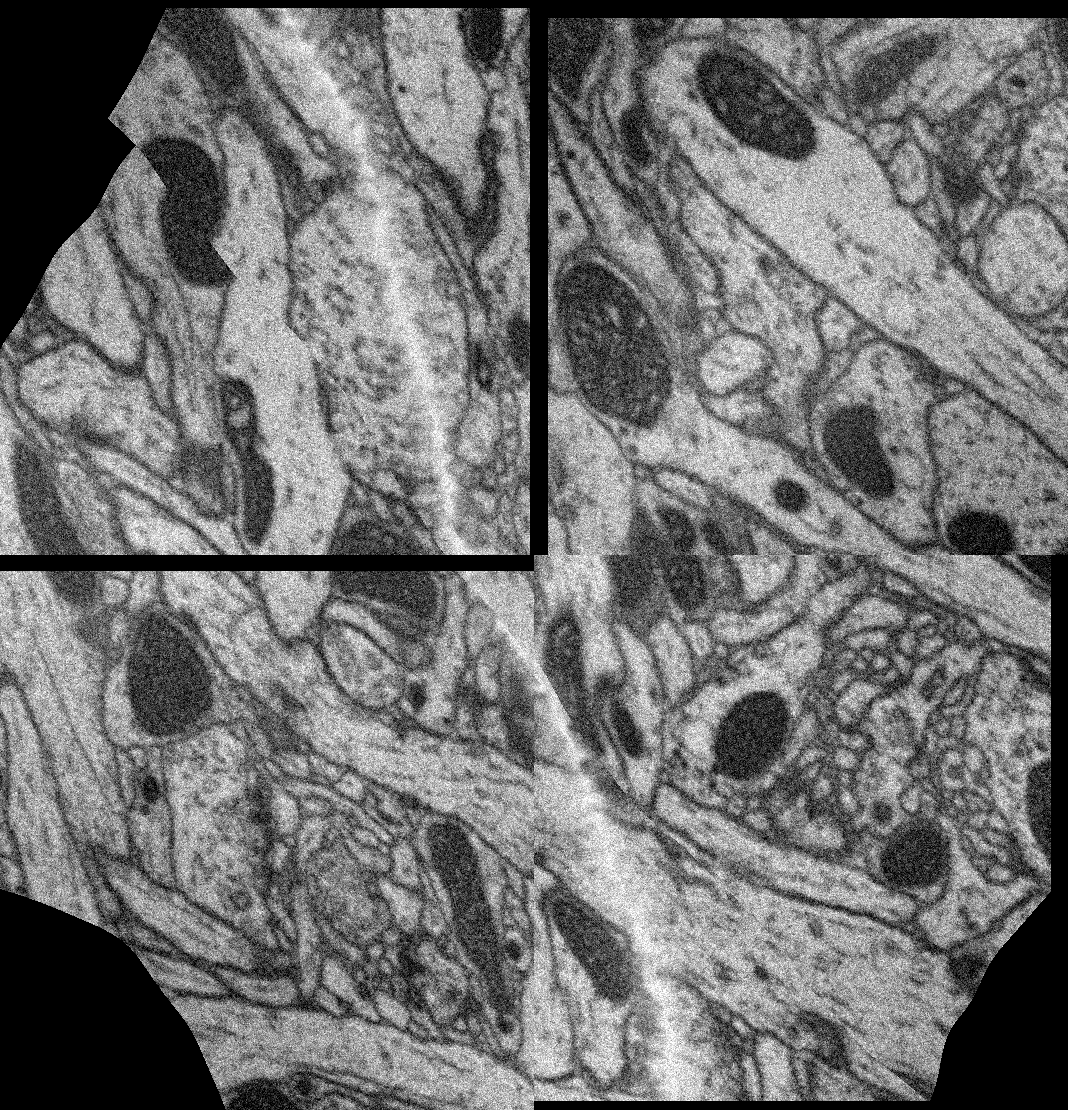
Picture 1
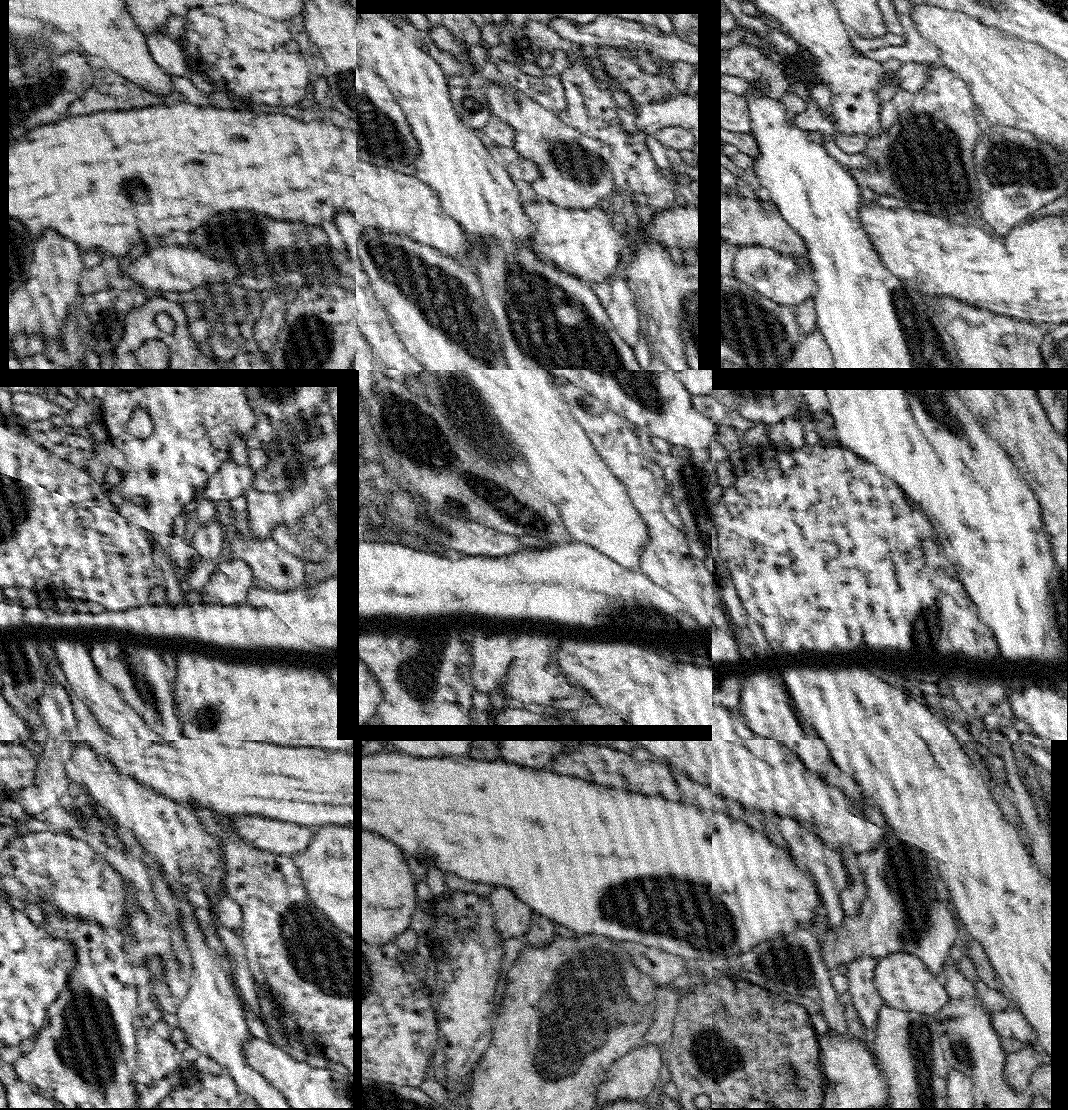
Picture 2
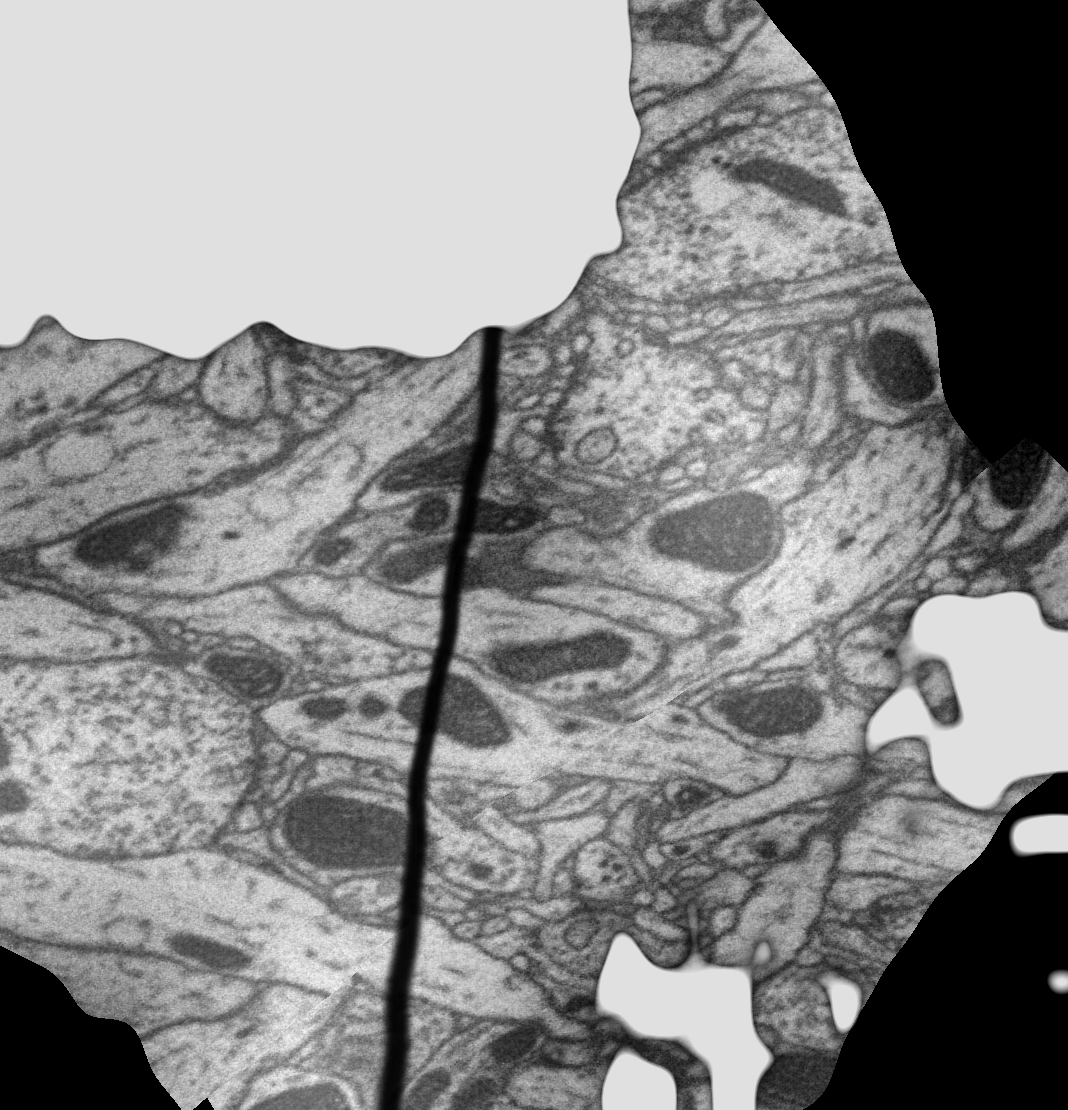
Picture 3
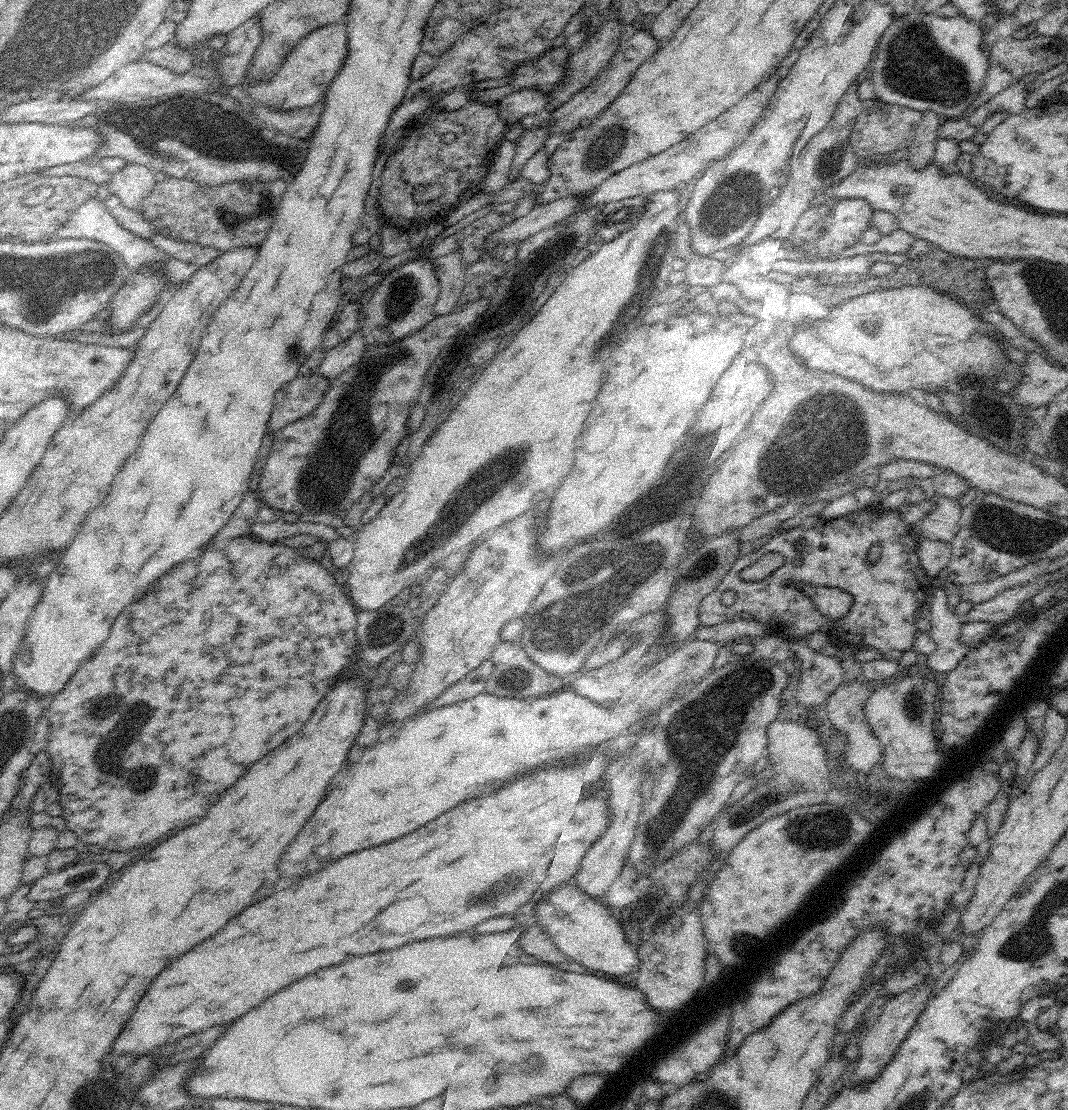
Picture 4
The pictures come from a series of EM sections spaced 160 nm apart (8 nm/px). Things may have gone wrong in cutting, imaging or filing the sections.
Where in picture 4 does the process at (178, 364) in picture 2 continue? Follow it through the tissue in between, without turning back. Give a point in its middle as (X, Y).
(871, 557)

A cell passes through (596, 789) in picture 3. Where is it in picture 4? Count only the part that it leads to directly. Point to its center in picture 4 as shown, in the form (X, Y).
(318, 465)

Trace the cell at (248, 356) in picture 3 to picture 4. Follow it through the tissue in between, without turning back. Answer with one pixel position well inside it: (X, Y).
(583, 930)

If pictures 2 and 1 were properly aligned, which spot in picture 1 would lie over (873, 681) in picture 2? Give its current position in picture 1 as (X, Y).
(414, 145)

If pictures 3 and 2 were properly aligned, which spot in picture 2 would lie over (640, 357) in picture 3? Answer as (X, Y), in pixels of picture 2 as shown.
(172, 471)

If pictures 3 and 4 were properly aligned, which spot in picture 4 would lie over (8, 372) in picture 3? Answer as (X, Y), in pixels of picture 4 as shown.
(437, 1001)

